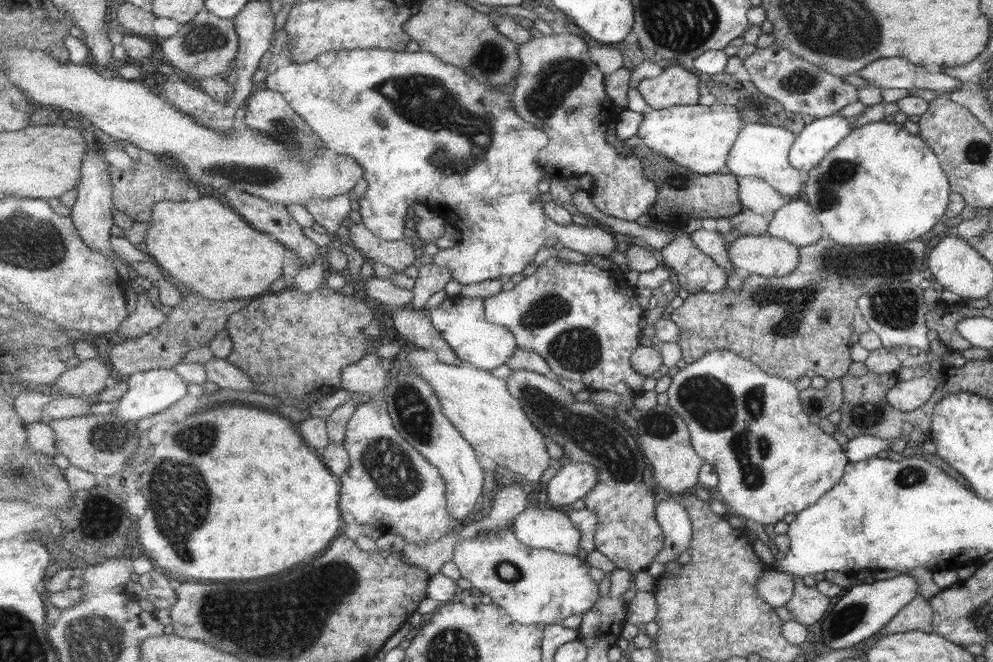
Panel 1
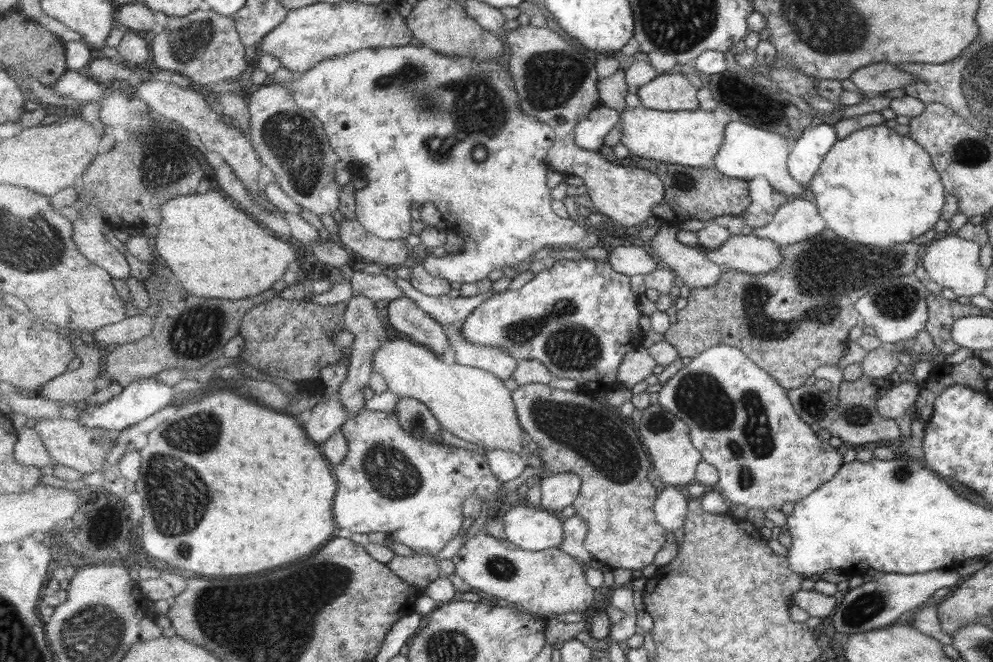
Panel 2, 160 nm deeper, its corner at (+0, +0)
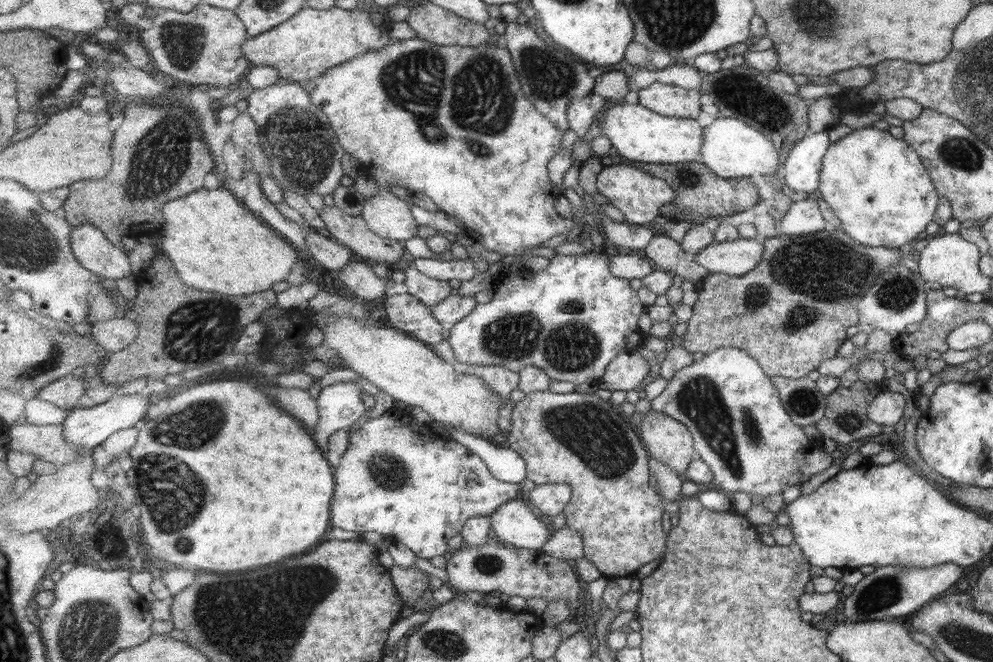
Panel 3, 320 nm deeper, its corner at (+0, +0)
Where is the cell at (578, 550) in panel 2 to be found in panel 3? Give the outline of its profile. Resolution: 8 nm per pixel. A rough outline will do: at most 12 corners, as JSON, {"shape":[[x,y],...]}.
{"shape":[[568,526],[541,549],[561,560],[585,557],[583,537]]}

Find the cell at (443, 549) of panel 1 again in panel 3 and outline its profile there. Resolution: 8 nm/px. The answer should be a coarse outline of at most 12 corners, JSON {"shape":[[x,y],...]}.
{"shape":[[397,564],[390,568],[399,596],[414,606],[427,592],[429,574]]}

